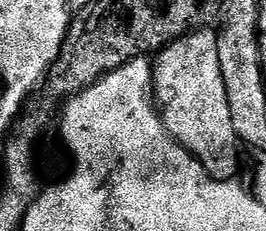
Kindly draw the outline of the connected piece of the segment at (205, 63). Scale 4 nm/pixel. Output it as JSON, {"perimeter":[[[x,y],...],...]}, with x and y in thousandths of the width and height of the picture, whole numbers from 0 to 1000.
{"perimeter":[[[797,121],[737,130],[617,203],[583,238],[571,346],[579,407],[609,481],[609,524],[650,619],[677,628],[680,615],[767,714],[771,745],[797,766],[786,775],[883,775],[887,732],[902,719],[906,619],[887,593],[880,519],[865,502],[861,437],[850,416],[850,364],[838,359],[835,294],[823,290],[816,134]]]}

